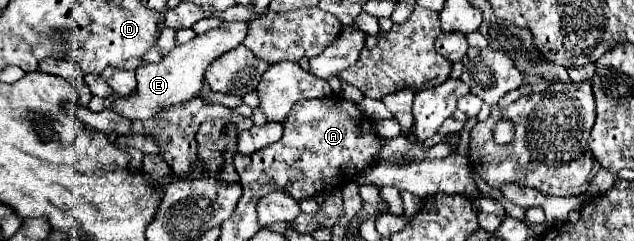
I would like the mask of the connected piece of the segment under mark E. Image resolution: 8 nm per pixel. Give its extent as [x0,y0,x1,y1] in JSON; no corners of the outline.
[113,20,249,120]

